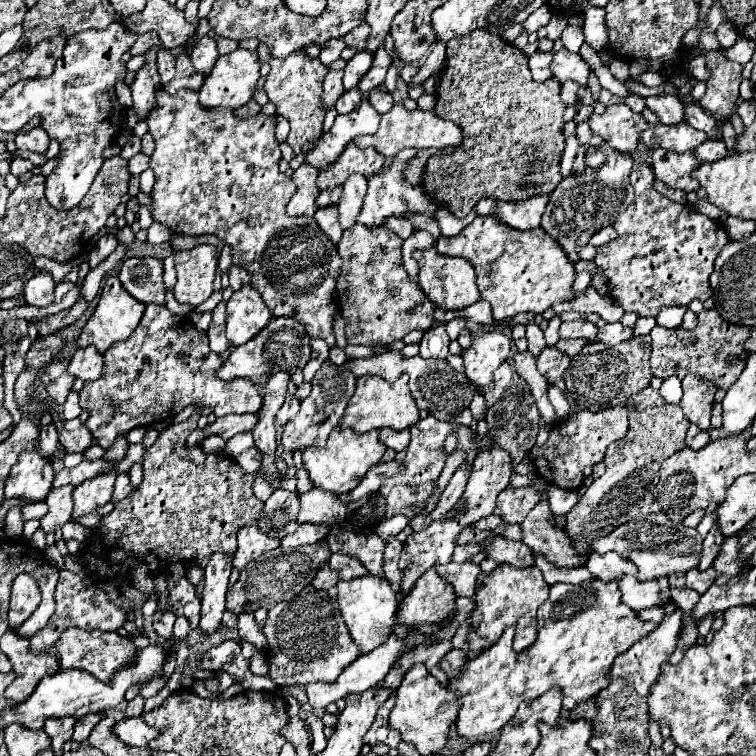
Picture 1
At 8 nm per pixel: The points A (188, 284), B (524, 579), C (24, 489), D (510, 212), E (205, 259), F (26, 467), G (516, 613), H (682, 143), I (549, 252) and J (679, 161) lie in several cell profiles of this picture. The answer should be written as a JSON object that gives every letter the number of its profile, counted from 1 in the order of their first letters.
{"A":1,"B":2,"C":3,"D":4,"E":1,"F":3,"G":2,"H":5,"I":6,"J":7}

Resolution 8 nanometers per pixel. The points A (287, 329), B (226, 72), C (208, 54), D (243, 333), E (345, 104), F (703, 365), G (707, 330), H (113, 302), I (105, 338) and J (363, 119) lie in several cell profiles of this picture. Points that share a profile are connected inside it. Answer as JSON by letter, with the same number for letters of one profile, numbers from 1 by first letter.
{"A":1,"B":2,"C":3,"D":4,"E":5,"F":6,"G":6,"H":7,"I":7,"J":8}

